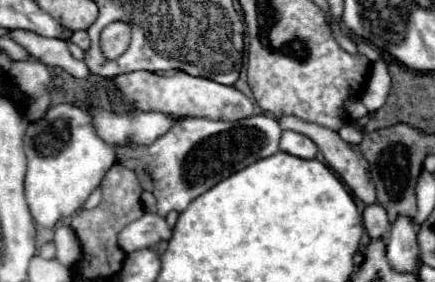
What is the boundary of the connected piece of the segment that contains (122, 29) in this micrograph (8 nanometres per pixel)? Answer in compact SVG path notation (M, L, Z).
M115 22L115 24L109 24L103 34L101 34L101 48L103 48L103 54L109 58L109 56L119 56L119 50L123 50L125 42L129 42L129 34L131 34L131 28L123 22Z

